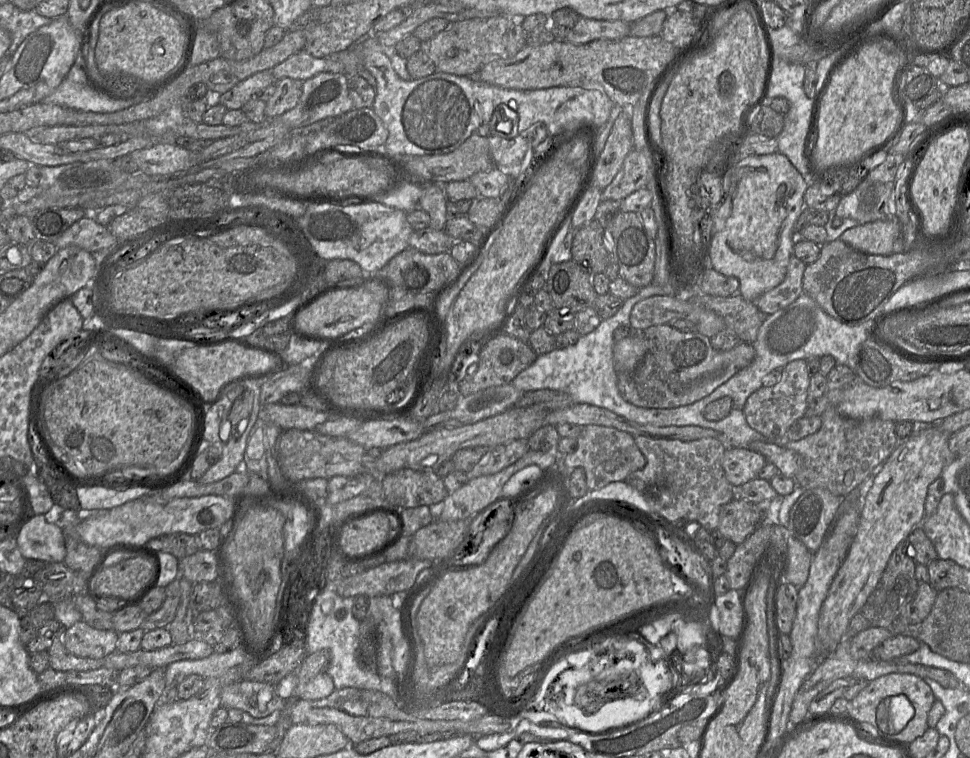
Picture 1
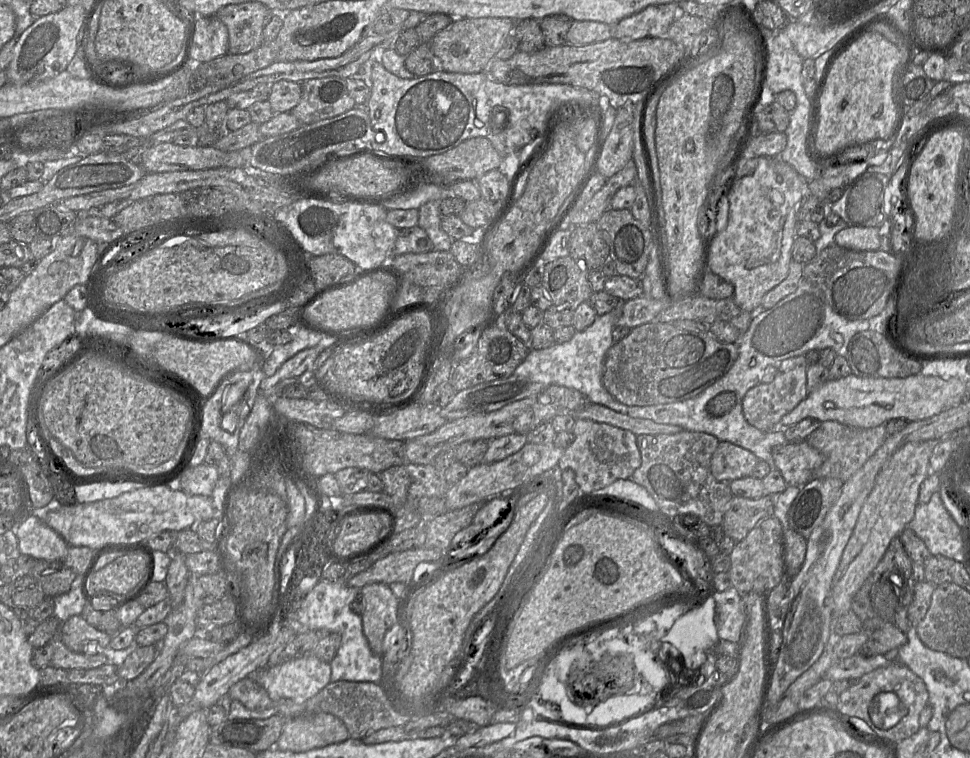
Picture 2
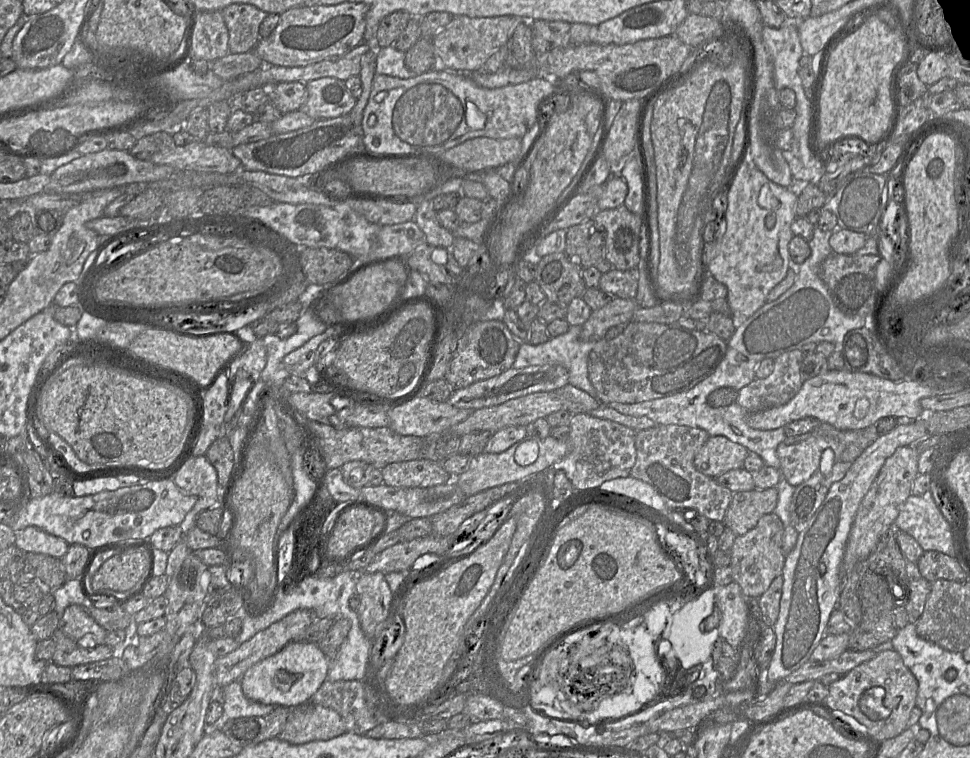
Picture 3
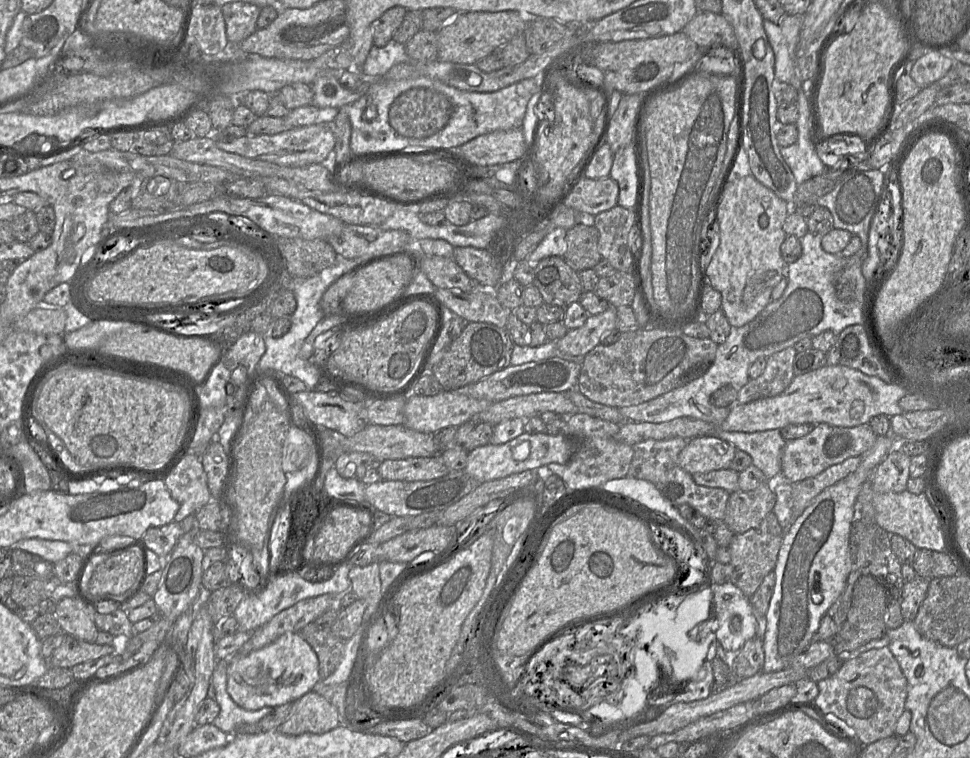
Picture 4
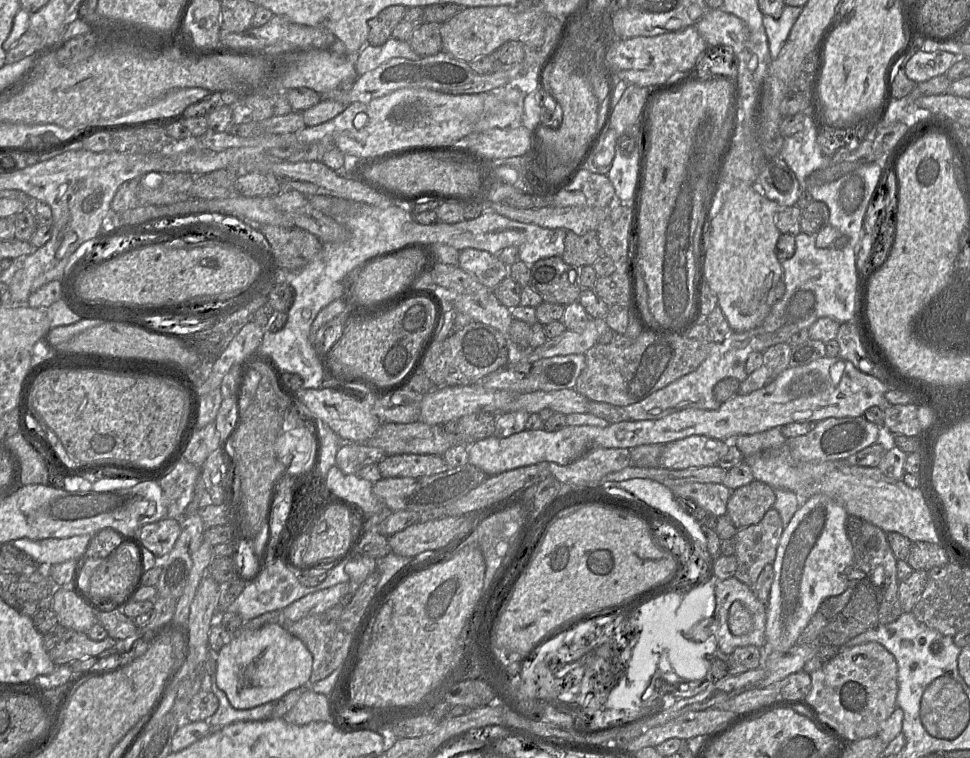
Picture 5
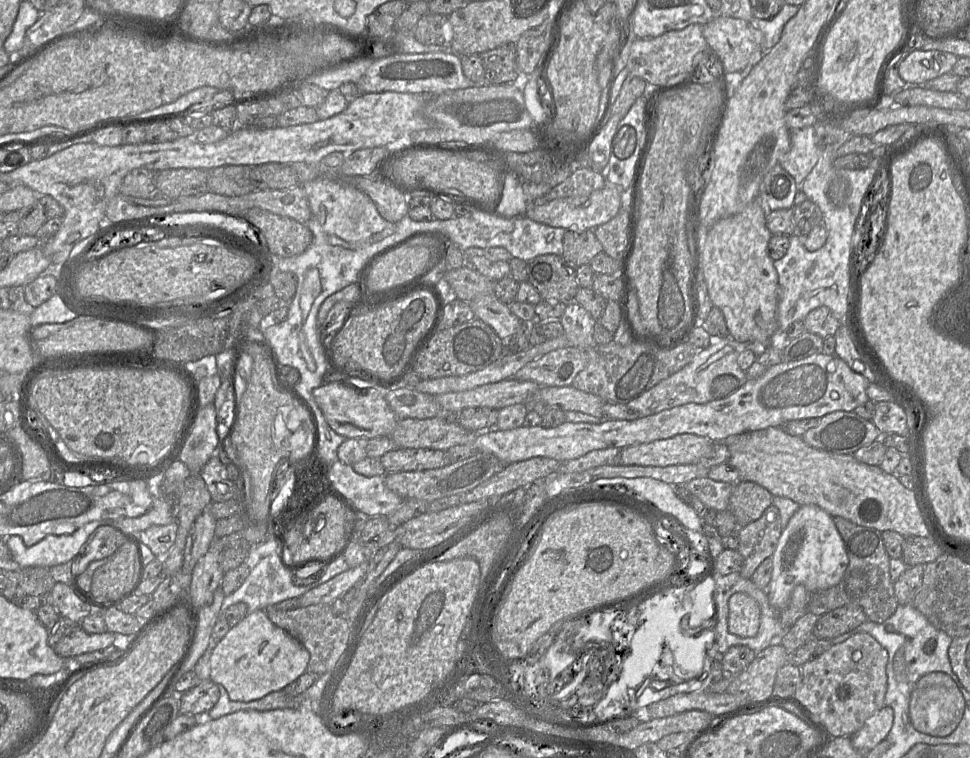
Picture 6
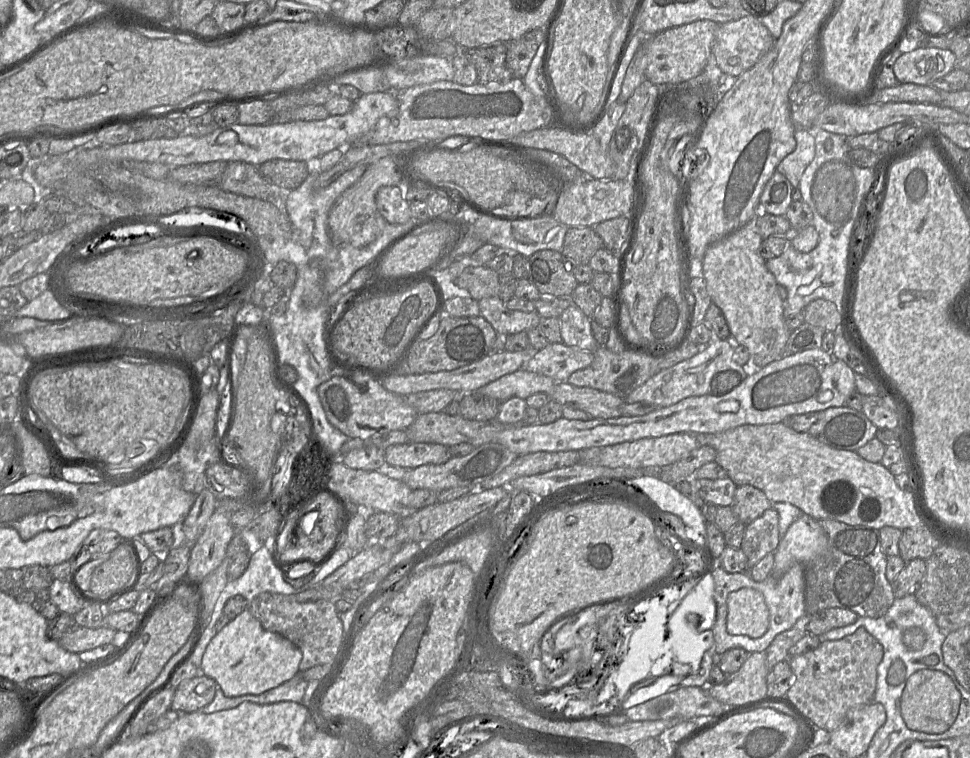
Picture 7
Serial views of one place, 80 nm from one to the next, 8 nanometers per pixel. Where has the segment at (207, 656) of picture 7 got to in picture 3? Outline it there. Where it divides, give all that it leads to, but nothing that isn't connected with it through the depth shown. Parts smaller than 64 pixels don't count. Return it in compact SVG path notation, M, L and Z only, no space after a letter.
M296 641L250 667L239 682L244 695L252 701L295 708L310 700L326 681L327 674L327 661L317 643Z

